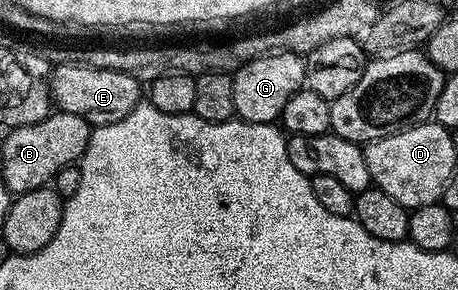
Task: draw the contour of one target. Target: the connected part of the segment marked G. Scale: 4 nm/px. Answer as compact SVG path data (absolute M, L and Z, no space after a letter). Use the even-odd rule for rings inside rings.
M287 52L261 53L251 57L233 75L236 96L235 115L241 121L277 123L284 112L284 104L292 100L297 90L303 89L306 80L306 63L297 54Z

